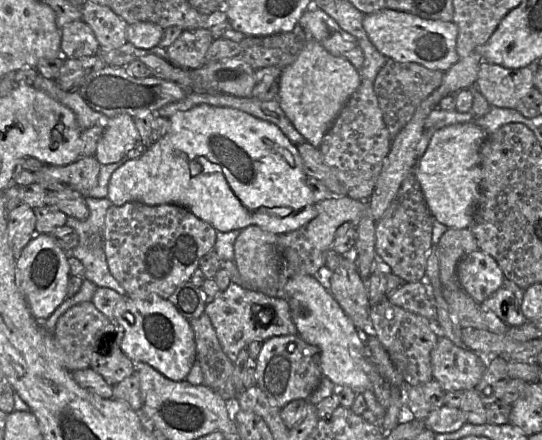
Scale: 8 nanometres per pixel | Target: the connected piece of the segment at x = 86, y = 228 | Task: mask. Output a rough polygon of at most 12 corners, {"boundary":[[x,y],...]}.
{"boundary":[[87,197],[89,217],[67,217],[78,235],[68,253],[84,266],[83,279],[125,296],[111,275],[101,243],[109,199]]}

